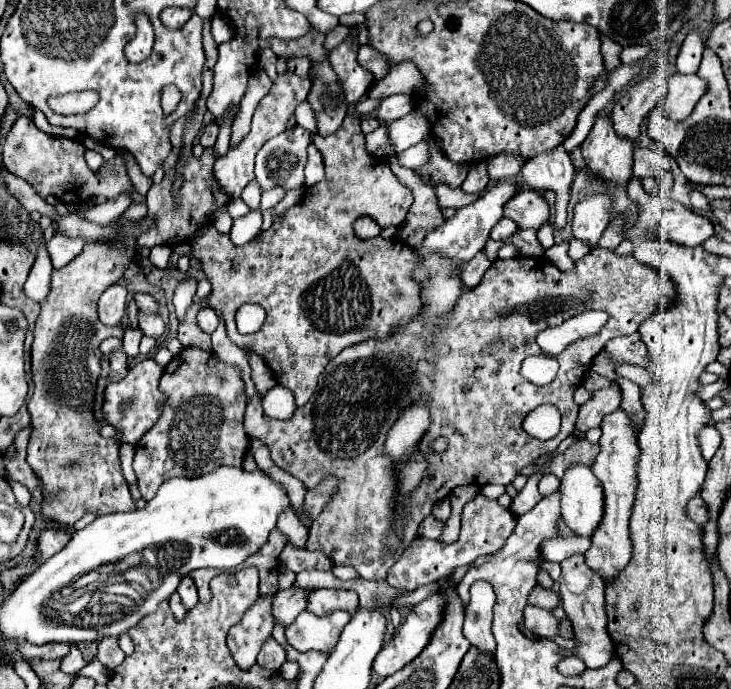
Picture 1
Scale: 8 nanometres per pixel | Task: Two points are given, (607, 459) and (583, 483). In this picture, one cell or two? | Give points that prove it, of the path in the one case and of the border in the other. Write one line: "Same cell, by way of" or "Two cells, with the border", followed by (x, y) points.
Two cells, with the border (592, 466), (593, 473), (601, 482), (604, 495), (602, 524), (595, 529), (592, 538)

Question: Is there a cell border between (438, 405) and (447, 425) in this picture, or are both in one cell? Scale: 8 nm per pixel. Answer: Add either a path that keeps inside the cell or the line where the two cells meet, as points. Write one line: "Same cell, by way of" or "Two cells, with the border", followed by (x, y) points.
Same cell, by way of (444, 415)

